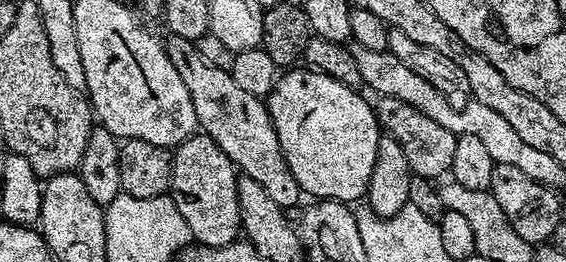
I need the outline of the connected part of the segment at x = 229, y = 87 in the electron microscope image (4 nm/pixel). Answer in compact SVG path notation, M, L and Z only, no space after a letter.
M172 34L166 37L163 40L165 53L167 58L171 58L171 66L179 70L179 78L183 78L187 94L191 94L200 131L211 137L223 154L227 154L238 173L259 182L272 202L284 210L295 207L303 199L303 193L299 182L295 182L295 174L291 174L287 166L266 101L255 94L247 94L230 72L203 62L194 41Z

